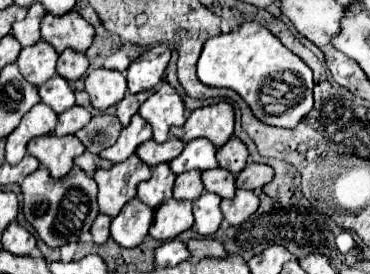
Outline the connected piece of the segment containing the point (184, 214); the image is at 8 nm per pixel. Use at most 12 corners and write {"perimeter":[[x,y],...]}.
{"perimeter":[[167,200],[149,234],[163,242],[193,226],[191,200]]}

